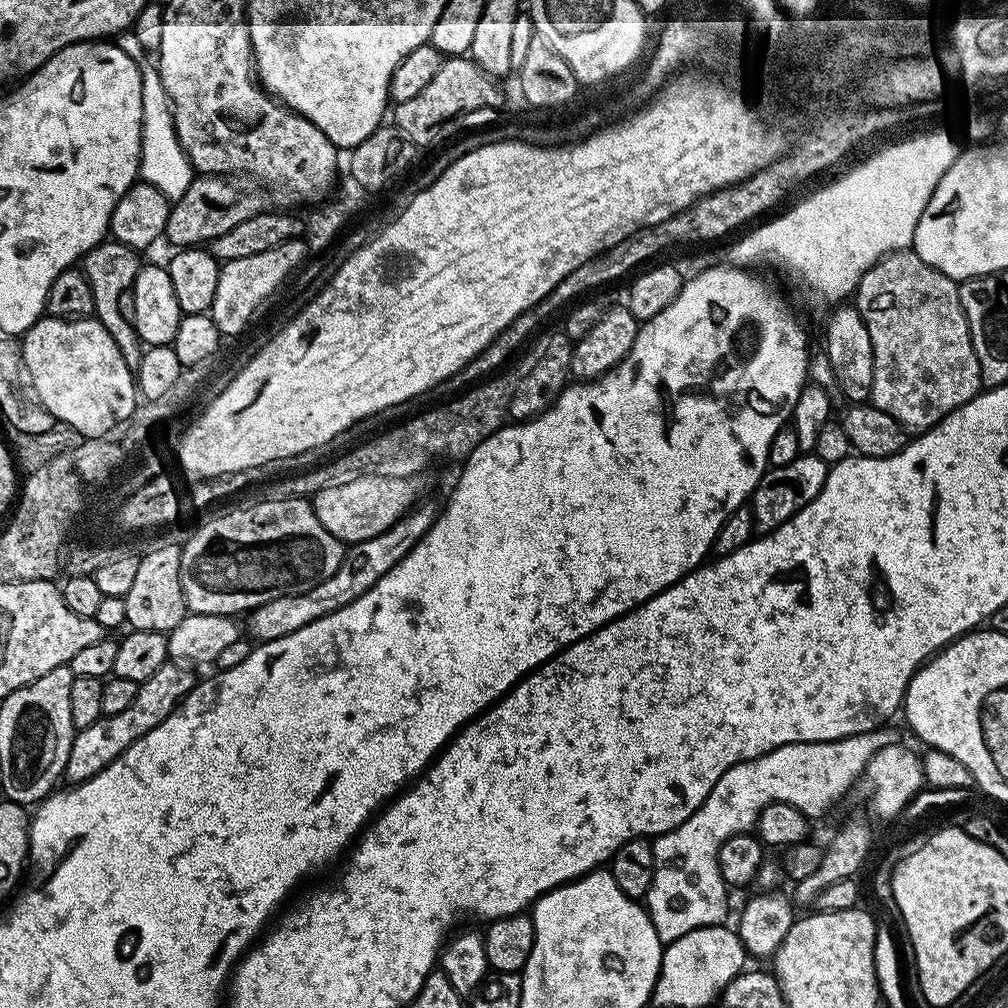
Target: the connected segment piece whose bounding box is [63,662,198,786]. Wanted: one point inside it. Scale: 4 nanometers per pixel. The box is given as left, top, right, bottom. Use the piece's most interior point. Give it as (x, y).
(93, 748)

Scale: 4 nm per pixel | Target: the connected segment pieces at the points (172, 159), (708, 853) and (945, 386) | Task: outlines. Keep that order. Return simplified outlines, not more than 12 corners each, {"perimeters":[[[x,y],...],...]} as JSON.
{"perimeters":[[[156,78],[140,130],[143,183],[180,200],[194,169]],[[892,726],[730,766],[651,841],[661,945],[720,924],[722,842],[786,802],[822,815],[897,743]],[[890,252],[854,293],[873,408],[933,428],[980,395],[957,281]]]}

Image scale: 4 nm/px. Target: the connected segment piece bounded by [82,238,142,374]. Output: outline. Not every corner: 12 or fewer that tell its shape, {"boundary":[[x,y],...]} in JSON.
{"boundary":[[108,238],[82,257],[95,319],[134,374],[142,341],[116,311],[142,267],[141,253]]}

